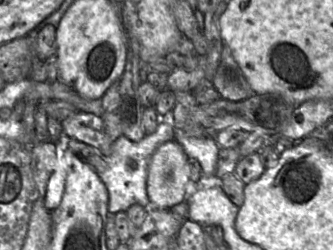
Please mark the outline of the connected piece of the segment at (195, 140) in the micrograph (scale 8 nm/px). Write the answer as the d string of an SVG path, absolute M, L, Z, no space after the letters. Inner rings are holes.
M182 130L174 131L174 140L179 143L190 159L195 159L205 177L215 176L220 148L213 134L195 137Z

